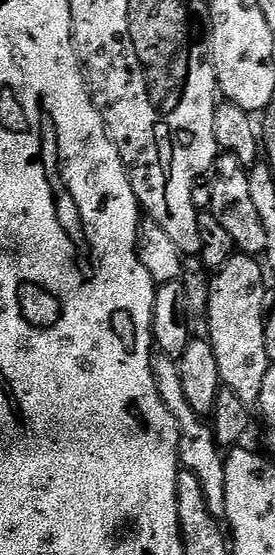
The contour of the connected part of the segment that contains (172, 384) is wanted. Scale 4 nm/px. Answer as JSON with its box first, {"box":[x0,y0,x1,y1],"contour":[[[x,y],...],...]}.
{"box":[153,356,225,516],"contour":[[[159,356],[154,359],[153,365],[155,383],[161,400],[165,400],[165,408],[173,412],[179,425],[179,460],[182,469],[193,472],[201,480],[209,510],[217,516],[223,516],[225,515],[225,454],[219,443],[215,441],[215,431],[200,414],[189,408],[189,400],[185,400],[185,388],[181,388],[181,376],[176,359]]]}

